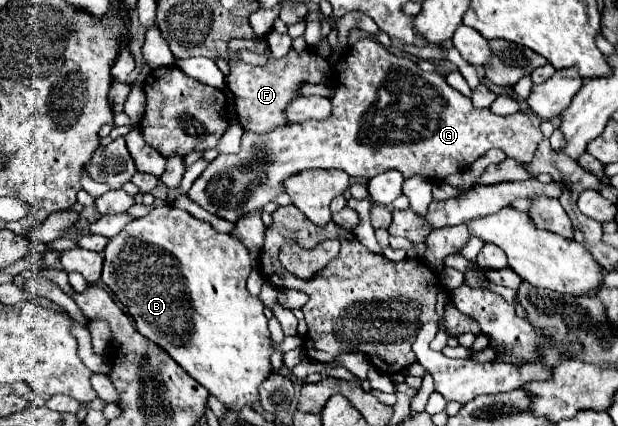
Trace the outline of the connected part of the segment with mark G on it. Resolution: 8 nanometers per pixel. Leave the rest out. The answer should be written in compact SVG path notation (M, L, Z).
M369 37L359 39L359 41L353 45L353 49L347 51L347 69L333 75L333 85L335 85L335 95L333 95L333 99L331 99L331 103L333 103L333 117L331 117L331 119L327 119L327 121L291 123L291 125L285 125L283 129L275 129L275 131L271 131L271 133L267 133L267 135L263 135L263 137L255 137L255 133L245 133L243 139L241 139L241 151L239 151L237 155L219 155L217 159L213 159L213 161L209 163L209 167L195 179L195 183L193 183L191 189L187 191L187 197L189 197L191 201L195 201L197 205L201 205L203 209L207 209L209 213L219 215L219 217L223 217L223 219L235 223L235 221L237 221L239 217L243 217L245 213L249 213L249 211L259 211L263 205L267 205L269 201L273 201L275 195L283 193L283 181L285 181L287 177L295 175L295 173L305 171L305 169L317 169L317 167L319 167L319 169L341 169L341 171L349 173L351 177L361 177L361 179L371 179L371 177L375 177L375 175L379 175L379 173L383 173L383 171L395 169L395 171L403 173L405 179L409 179L409 177L413 177L413 175L419 175L419 177L425 177L425 179L429 179L429 181L445 181L445 177L463 171L465 167L469 167L473 161L477 161L485 151L489 151L489 149L493 149L493 147L501 149L501 151L503 151L507 157L511 157L511 159L529 163L529 161L533 159L533 155L535 155L537 145L543 141L543 133L541 133L541 129L539 129L541 117L537 117L537 115L533 115L533 113L515 113L515 115L501 117L501 115L491 113L489 109L477 109L477 107L473 107L473 103L471 103L469 97L465 97L465 95L461 95L459 91L451 89L451 87L447 85L447 81L445 81L443 75L439 75L439 73L435 73L435 71L421 71L411 59L391 55L383 45L379 45L377 41L373 41L373 39L369 39Z

